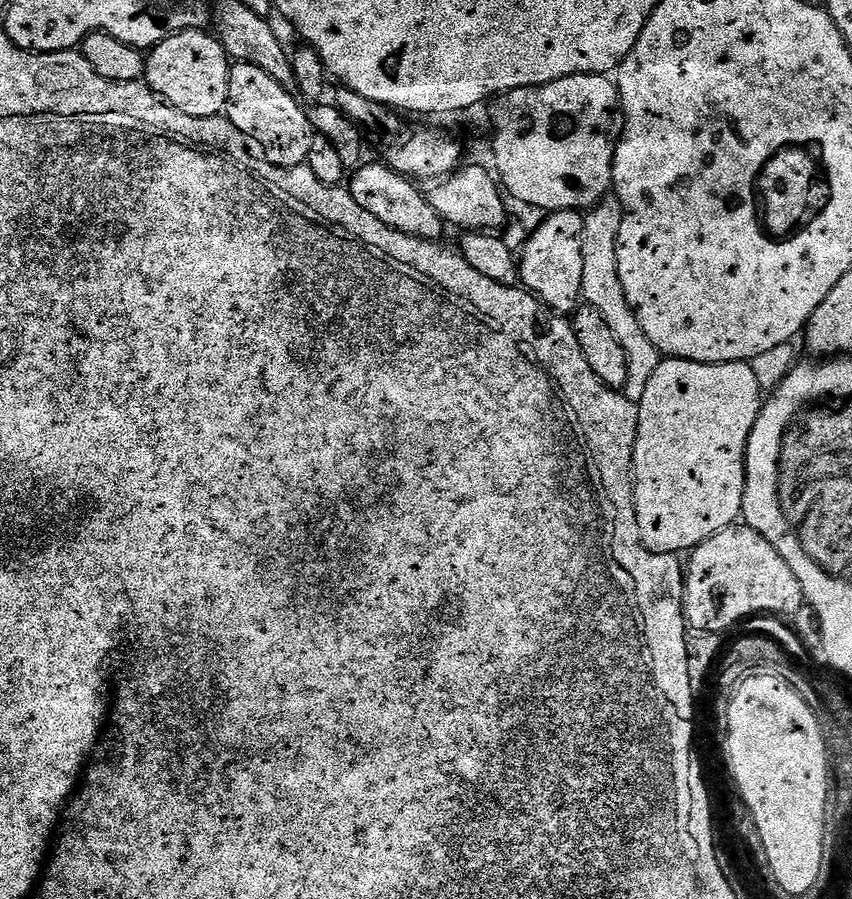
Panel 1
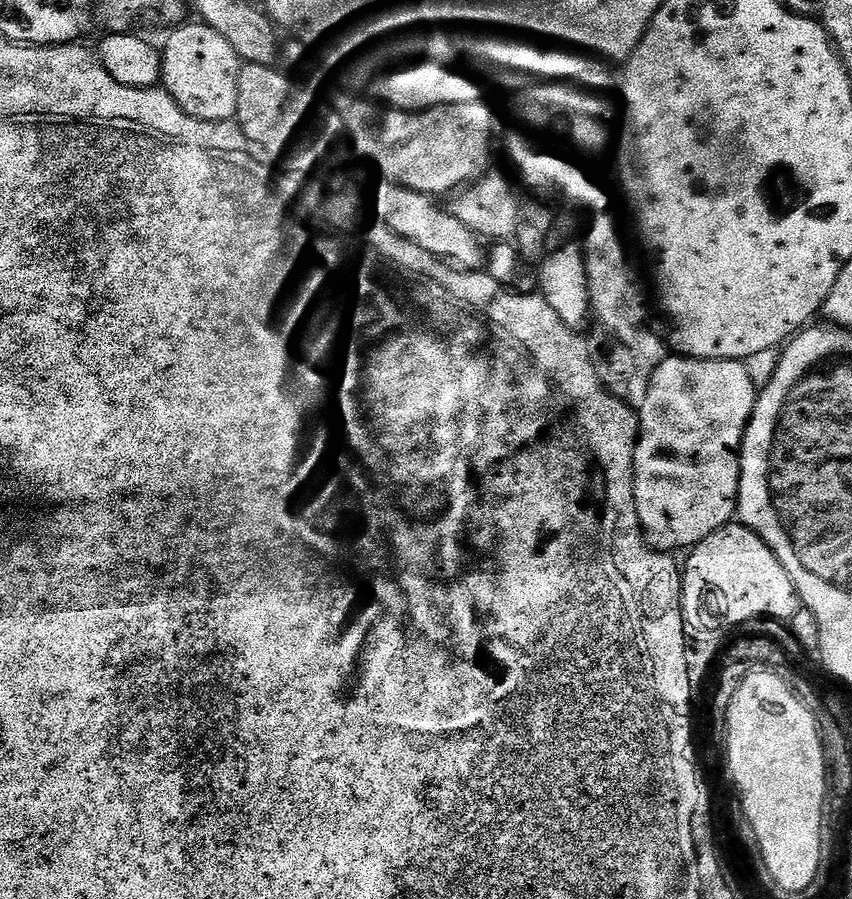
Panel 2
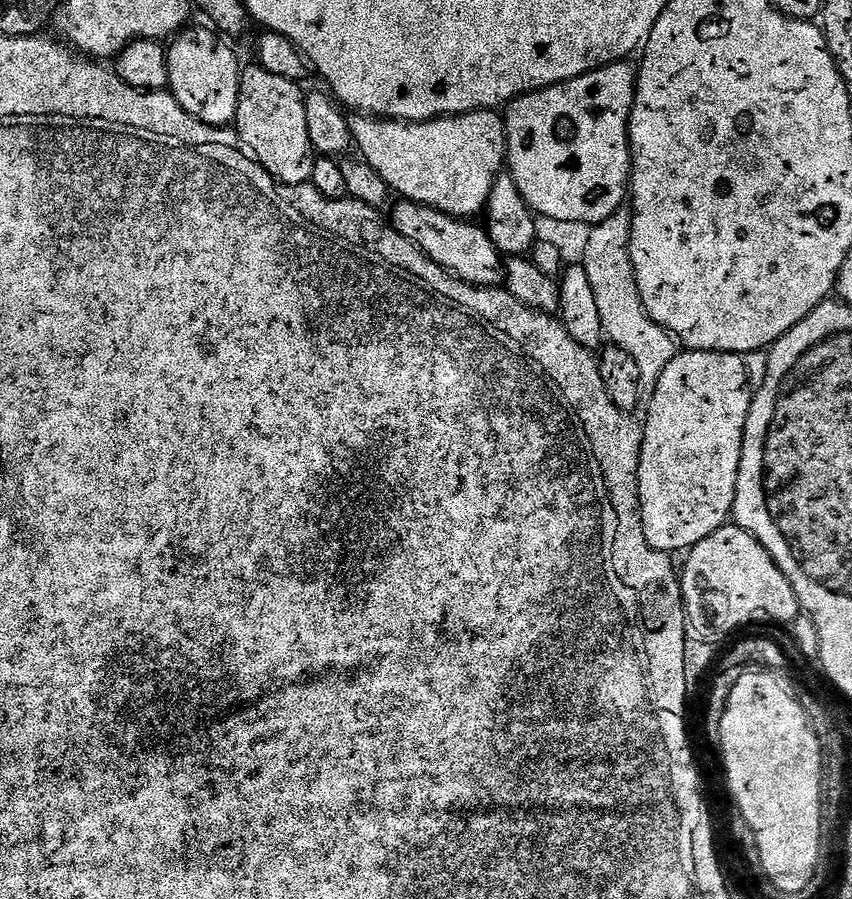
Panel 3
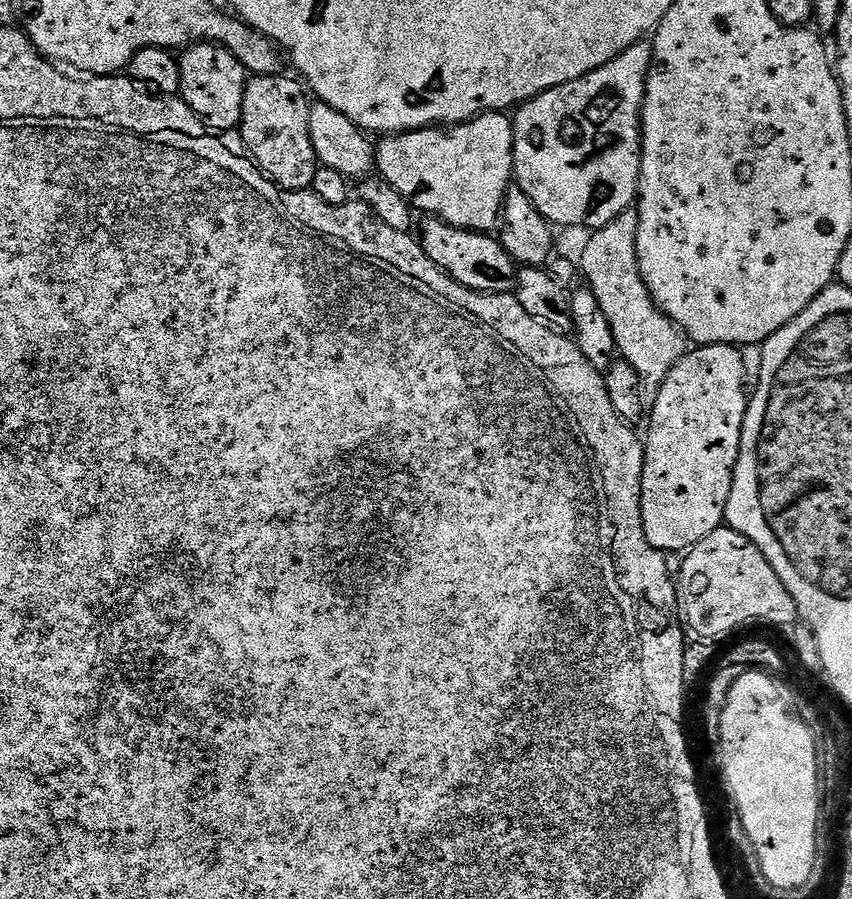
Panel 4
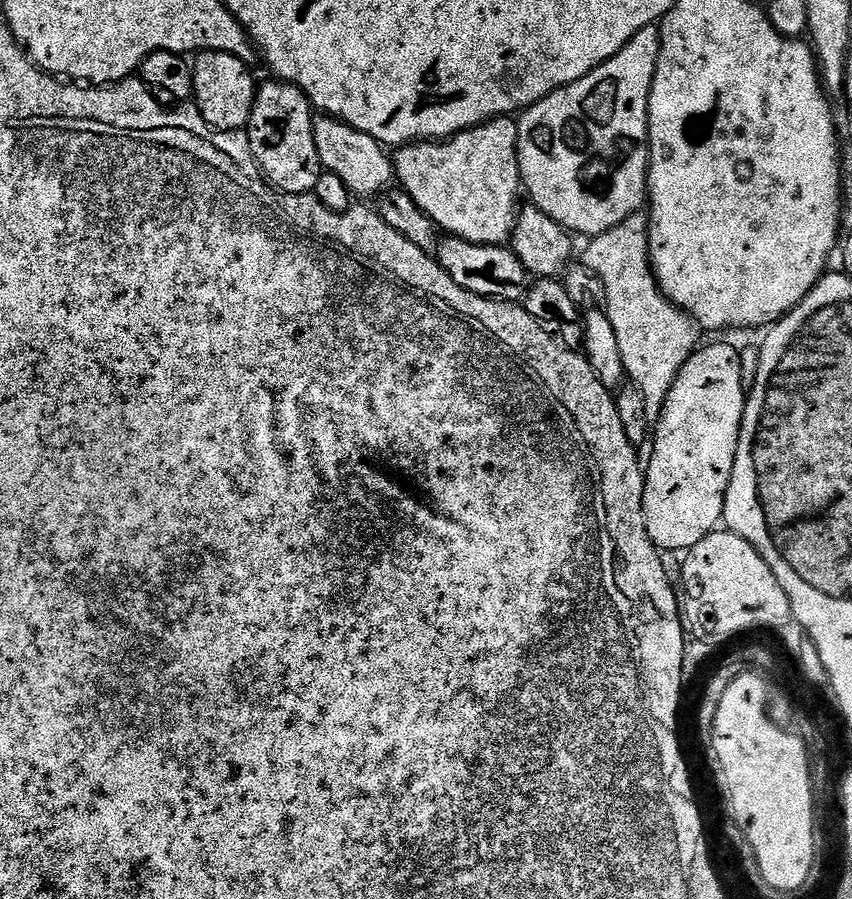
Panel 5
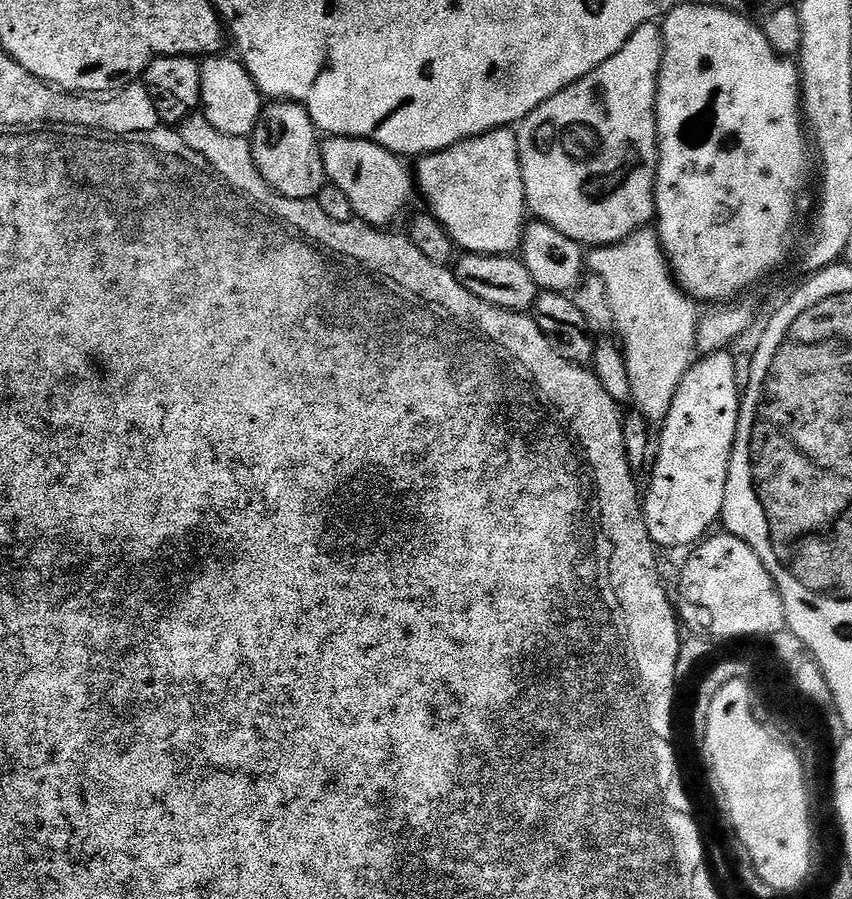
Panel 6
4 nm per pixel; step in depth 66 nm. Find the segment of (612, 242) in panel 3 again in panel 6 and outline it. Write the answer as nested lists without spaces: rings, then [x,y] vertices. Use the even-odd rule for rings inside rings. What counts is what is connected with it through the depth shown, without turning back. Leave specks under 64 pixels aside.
[[[655,227],[640,228],[616,244],[593,247],[587,253],[586,264],[606,284],[607,297],[613,310],[614,332],[615,335],[620,335],[618,340],[622,345],[626,370],[629,371],[631,403],[635,411],[647,418],[649,425],[663,425],[664,419],[670,414],[670,406],[682,378],[692,369],[698,356],[696,340],[698,341],[701,313],[696,312],[697,301],[686,295],[677,284]]]

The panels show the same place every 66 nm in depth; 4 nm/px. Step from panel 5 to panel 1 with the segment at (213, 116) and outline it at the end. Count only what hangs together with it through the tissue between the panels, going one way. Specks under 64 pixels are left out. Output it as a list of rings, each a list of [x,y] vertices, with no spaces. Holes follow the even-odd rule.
[[[187,28],[166,38],[147,53],[144,80],[168,105],[194,118],[221,115],[230,94],[230,57],[211,31]]]

